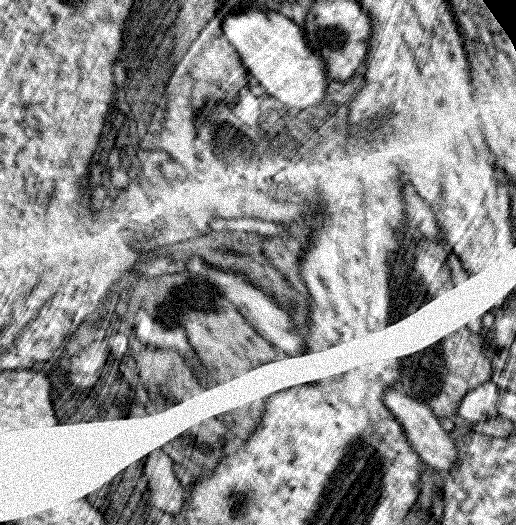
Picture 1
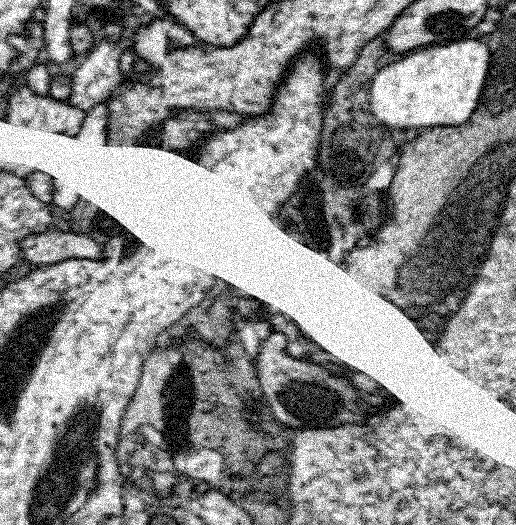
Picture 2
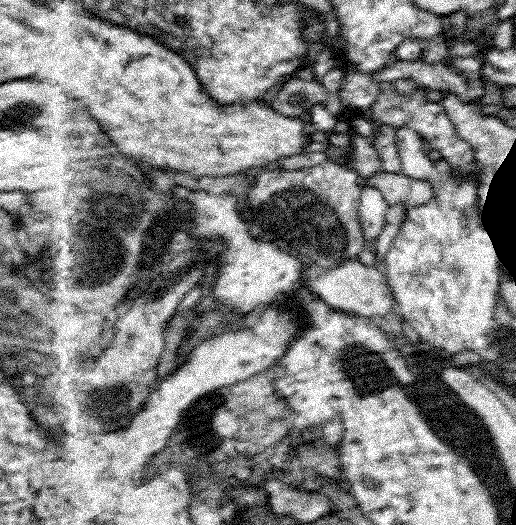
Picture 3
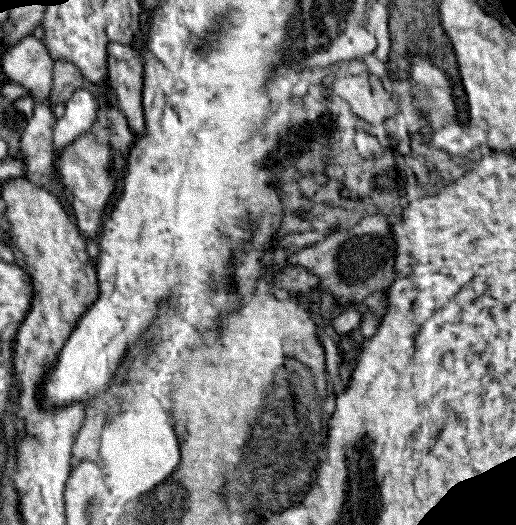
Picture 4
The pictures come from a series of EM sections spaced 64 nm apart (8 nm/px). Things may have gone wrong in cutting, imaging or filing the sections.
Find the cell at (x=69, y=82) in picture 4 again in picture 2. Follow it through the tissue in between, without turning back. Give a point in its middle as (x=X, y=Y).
(x=39, y=184)

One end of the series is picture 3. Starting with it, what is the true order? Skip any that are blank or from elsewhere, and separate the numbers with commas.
3, 1, 2, 4

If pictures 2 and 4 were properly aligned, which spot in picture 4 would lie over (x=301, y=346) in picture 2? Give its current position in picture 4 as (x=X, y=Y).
(x=292, y=294)

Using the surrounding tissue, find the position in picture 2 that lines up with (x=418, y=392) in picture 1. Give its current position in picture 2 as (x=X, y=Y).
(x=99, y=232)

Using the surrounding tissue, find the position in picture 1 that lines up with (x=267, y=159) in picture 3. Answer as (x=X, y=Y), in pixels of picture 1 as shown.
(x=453, y=232)

